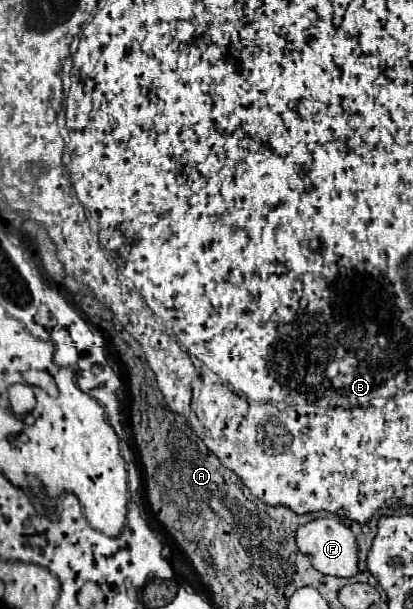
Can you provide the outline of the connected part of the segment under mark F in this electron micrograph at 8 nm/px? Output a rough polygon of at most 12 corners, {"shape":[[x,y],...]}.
{"shape":[[336,518],[296,530],[296,544],[328,576],[358,574],[358,542]]}

